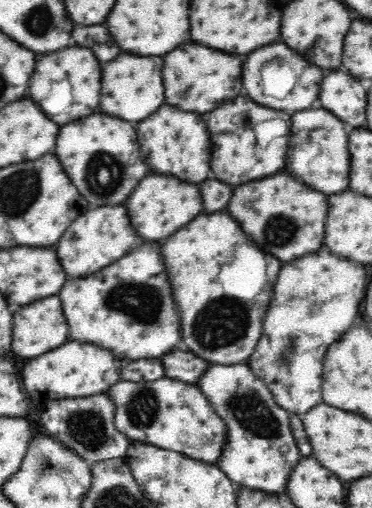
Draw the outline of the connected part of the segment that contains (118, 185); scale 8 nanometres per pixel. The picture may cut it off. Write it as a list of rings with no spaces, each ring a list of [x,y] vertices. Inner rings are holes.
[[[102,112],[62,125],[55,150],[68,177],[80,184],[80,192],[84,192],[84,198],[92,206],[124,202],[138,182],[150,172],[150,166],[140,152],[136,126],[128,120]]]

